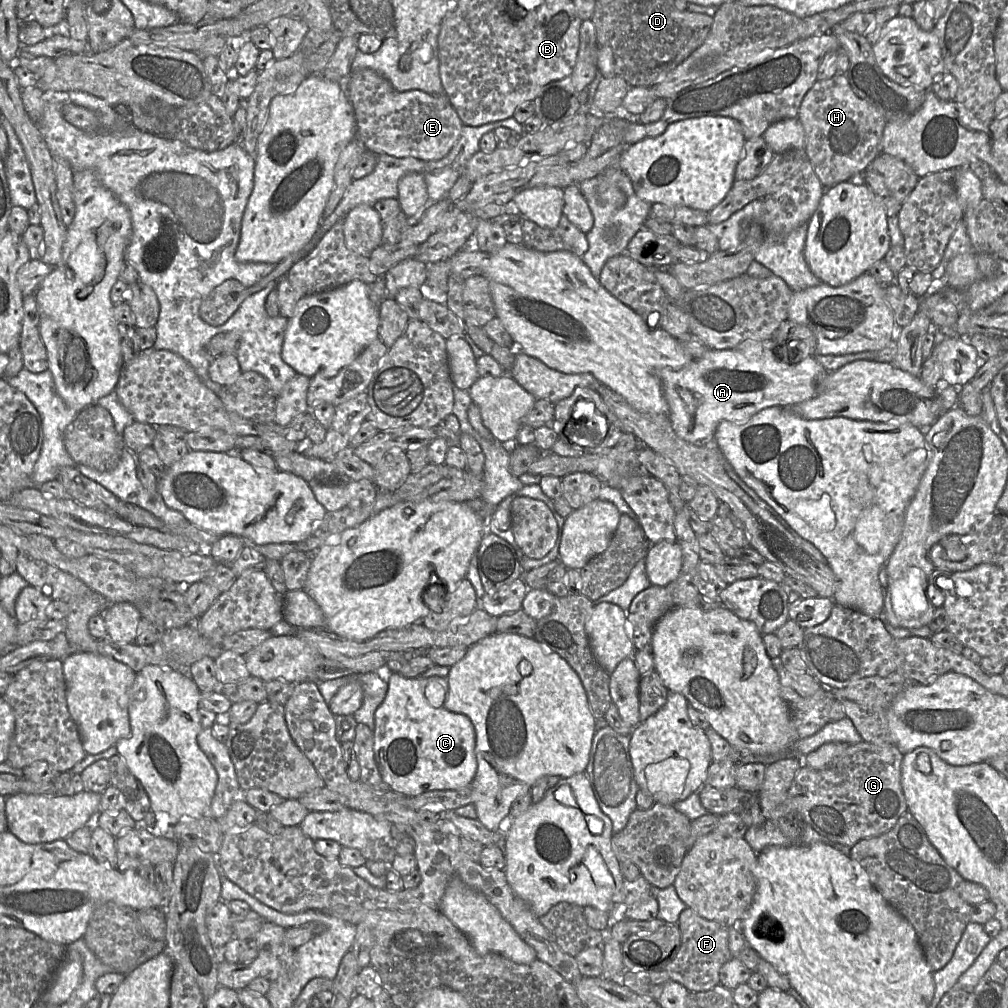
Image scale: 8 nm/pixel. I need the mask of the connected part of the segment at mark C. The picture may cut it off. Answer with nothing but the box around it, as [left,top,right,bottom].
[374,673,477,796]

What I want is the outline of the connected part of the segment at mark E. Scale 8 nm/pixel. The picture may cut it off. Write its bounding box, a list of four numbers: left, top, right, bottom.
[346,69,464,160]

